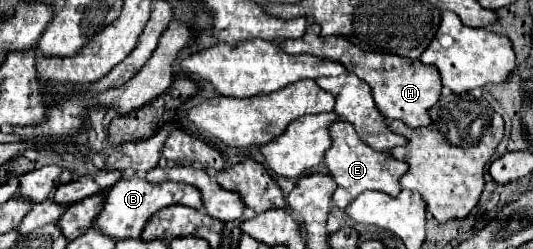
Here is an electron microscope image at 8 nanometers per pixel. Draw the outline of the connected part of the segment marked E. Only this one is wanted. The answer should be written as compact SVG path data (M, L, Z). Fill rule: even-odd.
M348 121L334 123L330 127L330 133L332 133L332 147L330 151L326 151L324 163L330 175L334 177L334 181L338 183L334 197L332 197L334 205L338 205L340 209L346 209L364 191L382 191L392 197L396 197L402 191L400 177L408 171L404 161L394 159L388 151L382 153L382 151L374 151L372 147L368 147L356 133L354 125L350 125Z

